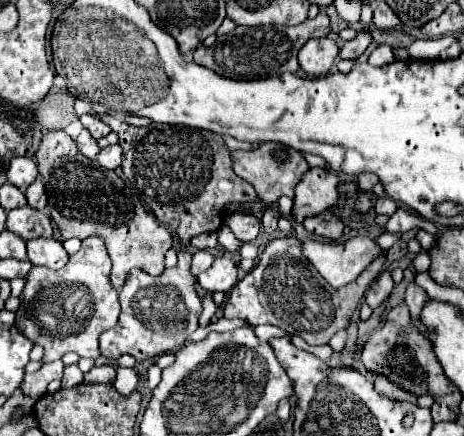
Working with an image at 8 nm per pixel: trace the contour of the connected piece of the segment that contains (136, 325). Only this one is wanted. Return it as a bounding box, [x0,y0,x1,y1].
[99,249,203,361]

